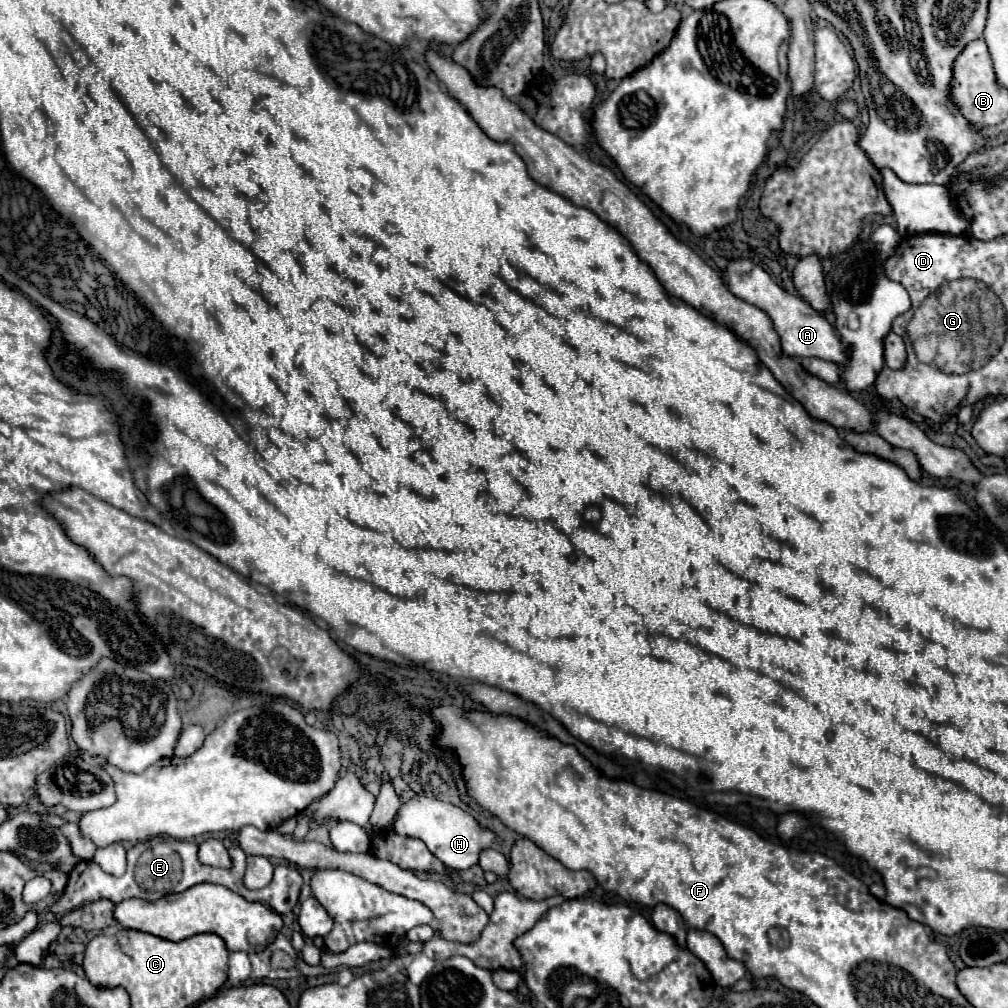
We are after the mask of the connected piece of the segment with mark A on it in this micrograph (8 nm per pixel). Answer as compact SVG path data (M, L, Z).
M734 259L728 263L728 267L724 271L724 281L726 281L728 289L738 299L744 299L744 301L756 305L758 309L762 309L764 313L768 313L768 317L772 319L772 325L780 337L784 355L788 355L788 357L818 357L818 359L834 361L840 365L846 363L848 351L840 343L840 337L836 335L834 327L824 319L824 315L816 313L800 297L786 293L780 285L776 285L772 281L772 277L760 265L756 265L750 259Z

